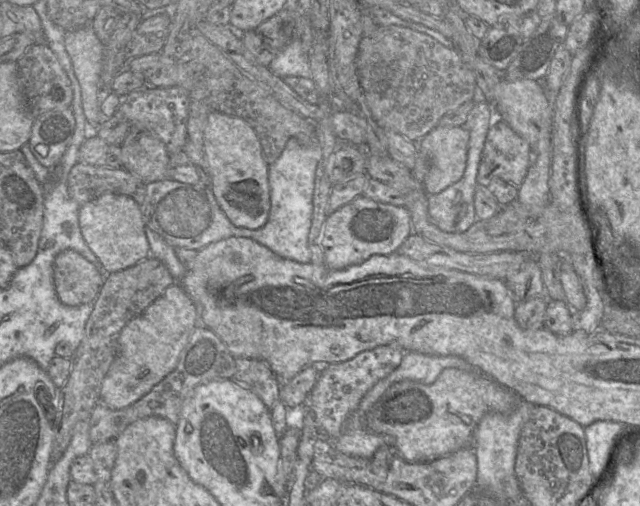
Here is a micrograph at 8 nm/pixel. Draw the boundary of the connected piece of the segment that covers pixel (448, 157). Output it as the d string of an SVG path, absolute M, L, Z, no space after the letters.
M436 127L419 141L418 147L429 161L429 172L424 181L425 190L429 195L443 191L462 178L469 142L469 132L464 127Z

